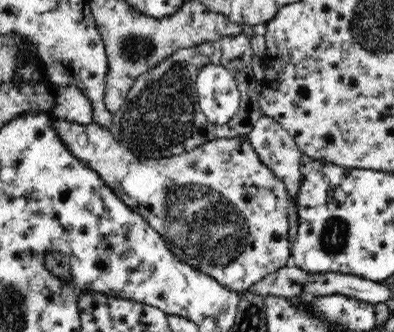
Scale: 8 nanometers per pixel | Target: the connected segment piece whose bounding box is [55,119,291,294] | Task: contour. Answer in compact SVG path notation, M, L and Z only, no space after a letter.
M58 119L55 123L56 129L64 143L68 145L70 151L74 153L77 159L84 161L94 172L97 172L102 180L124 201L134 212L137 212L142 218L166 241L168 248L178 256L180 261L185 264L192 265L200 272L215 278L220 284L224 285L228 290L236 291L239 294L250 291L255 284L258 284L266 275L276 272L279 268L291 263L291 247L288 241L288 214L290 212L290 196L286 183L268 167L264 165L264 161L260 159L260 155L250 143L250 139L246 136L241 137L220 137L209 140L188 152L180 153L163 159L146 159L137 157L126 147L122 146L112 134L112 131L106 126L96 123L76 123Z

